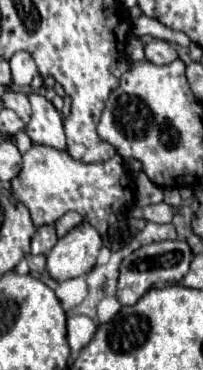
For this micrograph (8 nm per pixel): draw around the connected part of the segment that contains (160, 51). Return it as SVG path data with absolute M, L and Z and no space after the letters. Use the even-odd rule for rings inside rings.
M154 39L154 41L146 43L144 51L146 51L146 59L152 61L152 63L156 63L156 65L172 63L178 57L176 51L174 51L174 47L168 41L162 41L162 39Z

